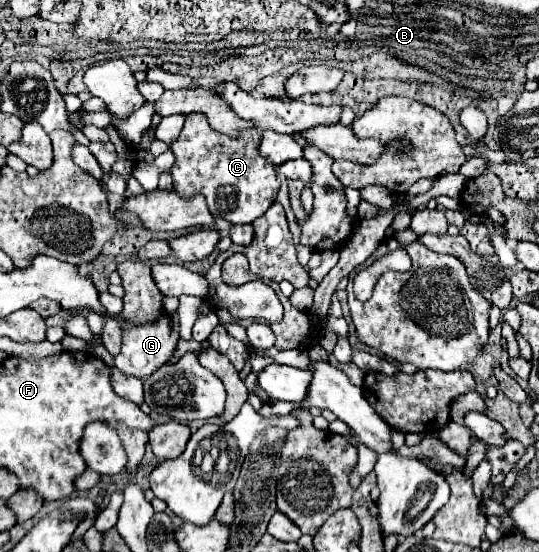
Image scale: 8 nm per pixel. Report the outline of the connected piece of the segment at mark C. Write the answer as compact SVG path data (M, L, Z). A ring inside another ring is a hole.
M199 112L185 116L185 126L171 144L175 154L175 164L171 166L173 188L185 198L193 192L203 194L213 216L225 218L231 224L251 224L269 210L279 190L275 166L257 152L259 140L261 136L253 128L231 138L213 130Z

